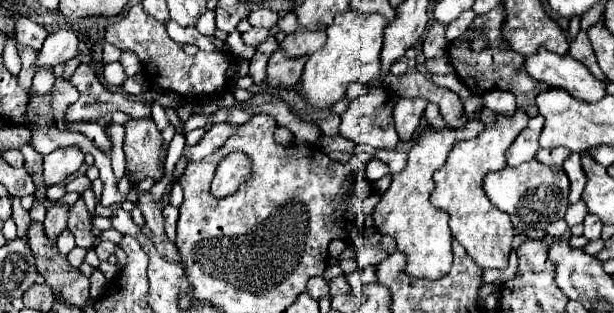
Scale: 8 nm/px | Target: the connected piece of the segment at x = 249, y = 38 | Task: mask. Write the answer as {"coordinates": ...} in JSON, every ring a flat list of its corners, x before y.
{"coordinates":[[253,27,247,33,241,33,243,43,251,47,259,47,263,41,267,41,267,37,269,37,269,29,263,29,263,27]]}

